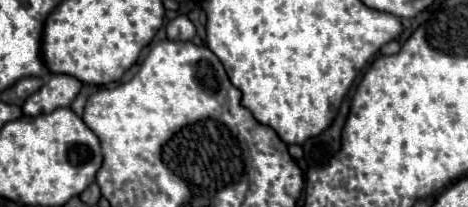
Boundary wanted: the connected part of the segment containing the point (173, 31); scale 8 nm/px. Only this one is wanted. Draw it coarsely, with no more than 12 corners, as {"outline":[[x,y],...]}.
{"outline":[[176,16],[166,24],[172,42],[192,40],[196,30],[188,16]]}

